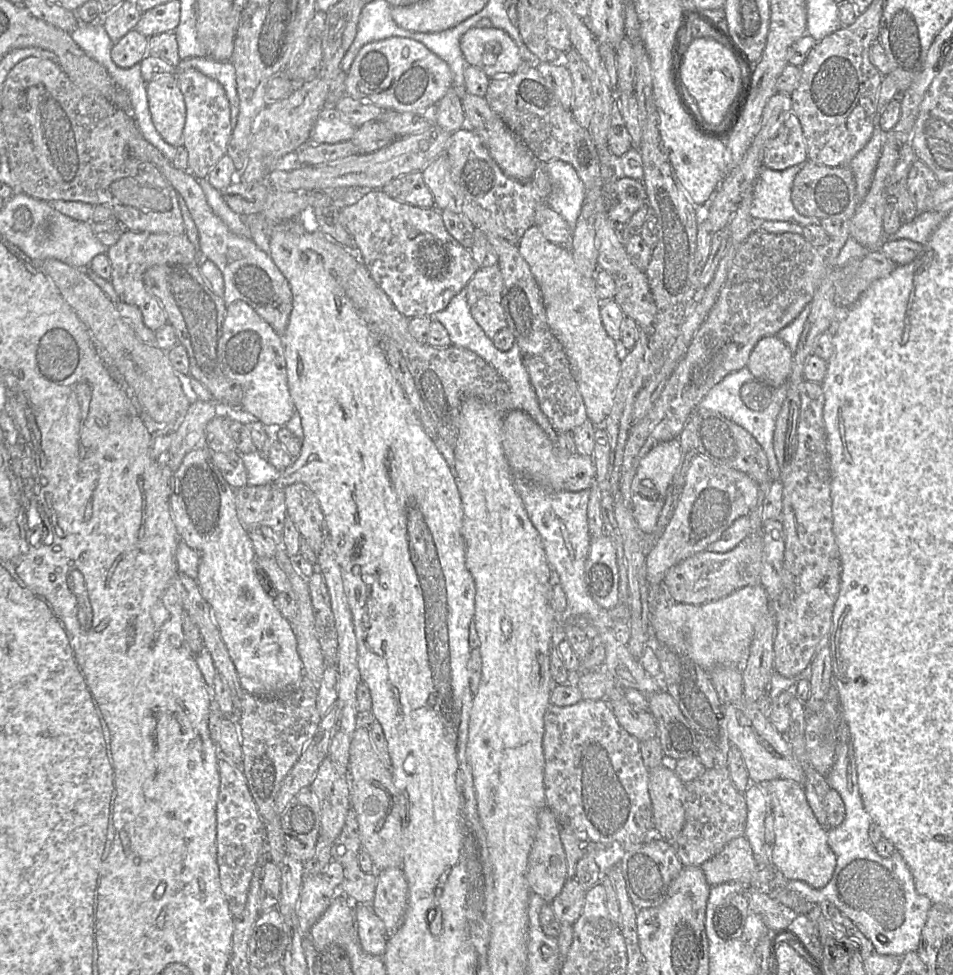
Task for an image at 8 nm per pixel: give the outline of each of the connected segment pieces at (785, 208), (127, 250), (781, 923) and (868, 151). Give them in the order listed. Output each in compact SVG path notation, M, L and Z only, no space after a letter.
M799 164L782 171L765 167L760 170L752 187L753 202L750 210L756 222L785 221L801 227L820 225L821 219L799 214L792 202L793 181L803 166Z
M123 229L119 240L110 246L107 256L112 266L111 283L120 300L137 306L142 313L144 324L157 331L168 323L166 312L159 300L145 287L144 273L154 265L189 264L199 262L199 251L186 234L136 232Z
M747 888L740 894L743 894L748 900L750 911L760 915L771 931L788 928L798 915L791 908L771 898L768 894L758 891L758 889Z
M875 111L875 126L870 140L848 164L855 176L859 203L865 199L872 185L873 176L884 144L886 133L880 128L879 118L880 115Z

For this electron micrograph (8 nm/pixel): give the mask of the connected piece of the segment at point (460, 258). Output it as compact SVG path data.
M366 190L363 191L363 196L355 203L347 206L338 207L341 224L345 227L351 236L354 251L367 269L370 277L376 285L385 293L397 311L407 319L413 317L430 317L432 314L444 310L449 304L450 300L457 295L464 287L466 287L469 280L474 276L479 269L474 261L470 250L464 248L457 242L446 230L441 217L441 211L437 208L421 208L411 206L406 203L399 202L392 199L382 190Z

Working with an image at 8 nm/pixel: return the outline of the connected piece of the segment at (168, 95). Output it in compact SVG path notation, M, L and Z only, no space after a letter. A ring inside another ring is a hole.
M164 74L151 80L147 83L147 97L157 131L170 144L183 145L187 110L177 77Z

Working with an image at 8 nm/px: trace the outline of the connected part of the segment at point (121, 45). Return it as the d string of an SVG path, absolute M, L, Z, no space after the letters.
M133 29L114 43L111 50L113 61L120 67L128 68L141 63L148 54L148 37Z

